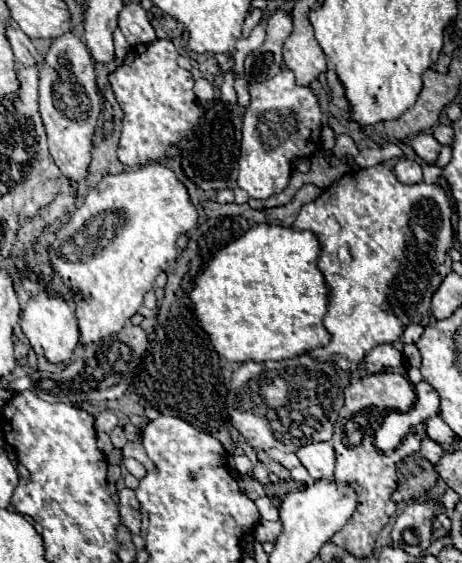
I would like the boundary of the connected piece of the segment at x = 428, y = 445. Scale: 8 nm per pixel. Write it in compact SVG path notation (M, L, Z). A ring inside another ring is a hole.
M423 440L423 444L421 444L421 454L423 454L431 464L437 464L437 462L441 460L441 456L443 456L443 448L441 448L437 442L433 442L433 440Z

